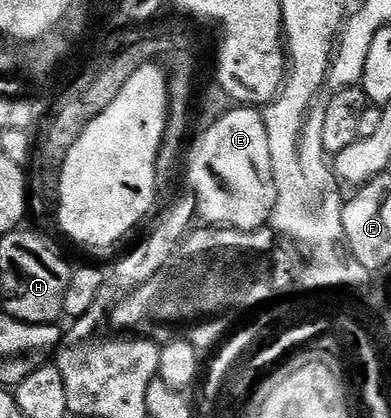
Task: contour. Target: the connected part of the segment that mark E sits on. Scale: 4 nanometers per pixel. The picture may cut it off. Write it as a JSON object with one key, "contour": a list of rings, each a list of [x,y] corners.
{"contour":[[[233,106],[226,114],[222,114],[222,118],[218,118],[218,122],[214,122],[210,127],[203,129],[196,140],[196,145],[191,148],[186,156],[186,164],[188,160],[188,180],[196,187],[196,196],[194,195],[194,203],[199,219],[205,225],[219,226],[222,228],[237,228],[238,230],[254,230],[255,228],[263,228],[272,219],[272,211],[274,210],[274,202],[276,201],[276,183],[274,182],[274,166],[270,162],[270,138],[266,134],[266,126],[264,125],[263,115],[255,107],[240,108]]]}

